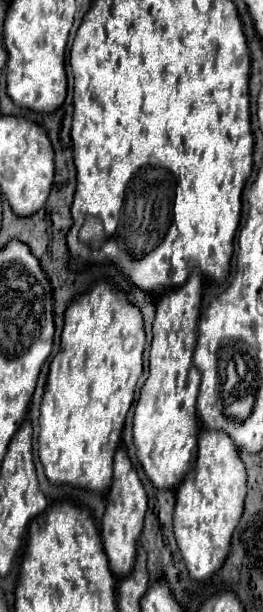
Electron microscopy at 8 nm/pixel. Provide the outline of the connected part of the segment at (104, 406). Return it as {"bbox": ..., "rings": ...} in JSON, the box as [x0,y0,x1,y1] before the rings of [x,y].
{"bbox":[38,280,146,495],"rings":[[[100,280],[66,309],[60,351],[50,363],[40,407],[38,455],[54,485],[74,485],[106,495],[112,485],[114,453],[122,441],[126,413],[144,367],[146,333],[142,313],[124,293]]]}

